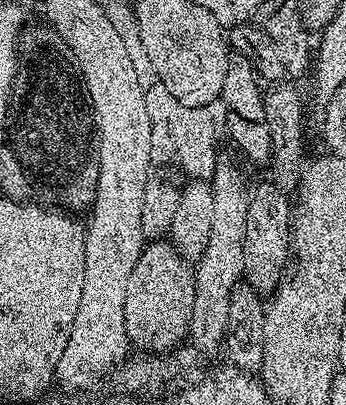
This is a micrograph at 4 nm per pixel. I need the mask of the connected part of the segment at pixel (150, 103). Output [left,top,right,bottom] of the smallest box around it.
[141,82,215,237]

